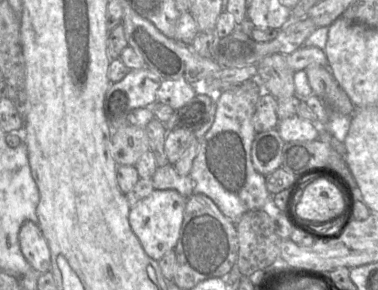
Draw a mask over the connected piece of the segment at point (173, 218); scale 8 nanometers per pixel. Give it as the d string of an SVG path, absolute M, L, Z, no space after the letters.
M154 189L149 196L131 207L129 224L150 258L159 261L166 253L174 250L180 235L186 203L187 198L176 190Z

